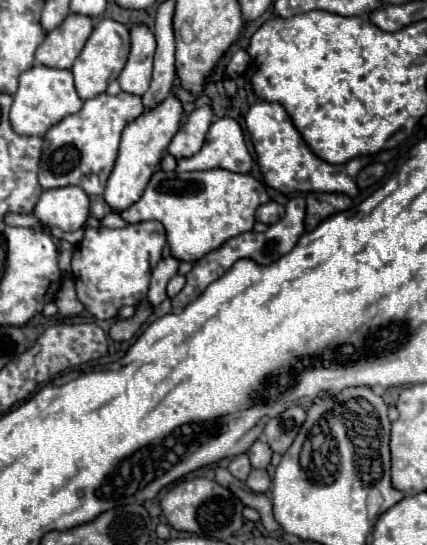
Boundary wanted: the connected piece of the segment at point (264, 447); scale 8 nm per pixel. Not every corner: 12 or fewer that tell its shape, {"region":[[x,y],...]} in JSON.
{"region":[[263,440],[247,452],[253,468],[267,468],[271,462],[269,444]]}

